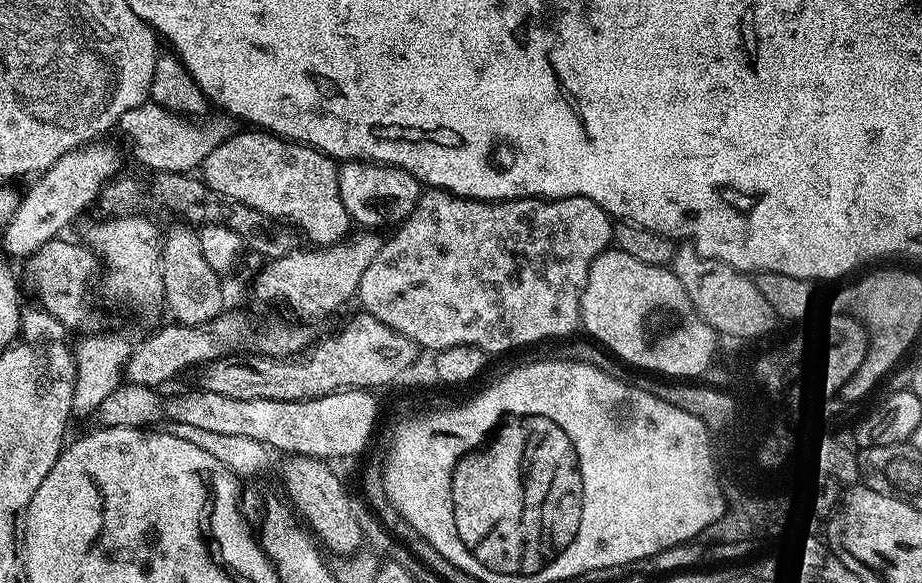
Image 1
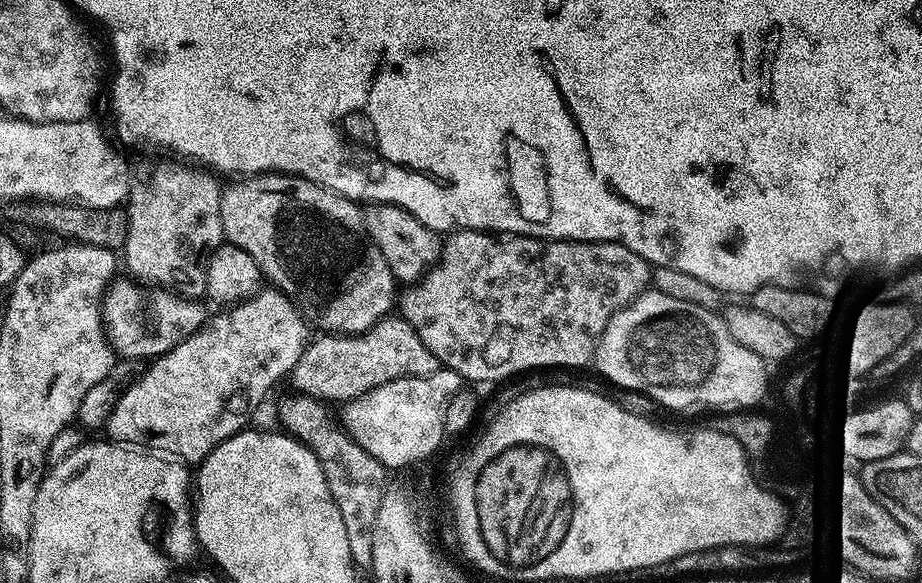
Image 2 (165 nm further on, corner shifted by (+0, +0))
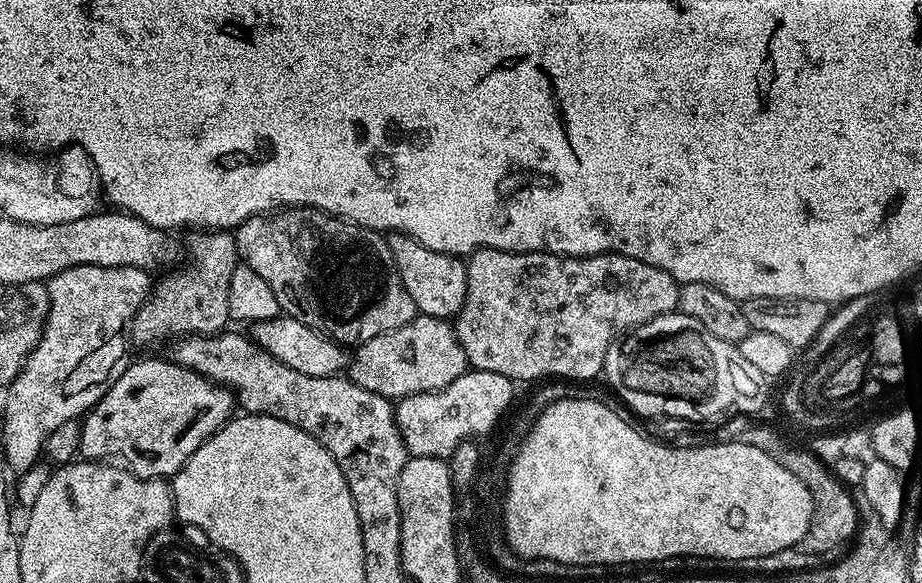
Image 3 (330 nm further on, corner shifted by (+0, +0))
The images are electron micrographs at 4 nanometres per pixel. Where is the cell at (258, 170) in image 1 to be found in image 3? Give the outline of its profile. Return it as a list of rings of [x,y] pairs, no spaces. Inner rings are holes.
[[[293,208],[270,215],[251,216],[235,229],[234,235],[237,257],[248,264],[254,274],[259,274],[269,284],[270,290],[274,290],[281,313],[293,316],[303,325],[331,337],[336,343],[359,345],[378,334],[406,326],[418,314],[414,298],[410,298],[402,286],[387,237],[372,228],[331,217],[316,208]]]

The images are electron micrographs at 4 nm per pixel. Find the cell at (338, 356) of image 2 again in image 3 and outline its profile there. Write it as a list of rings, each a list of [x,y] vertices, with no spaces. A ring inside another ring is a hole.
[[[417,314],[406,326],[361,343],[355,352],[356,361],[353,364],[351,361],[346,368],[350,379],[362,386],[362,390],[382,394],[393,402],[419,392],[437,392],[470,368],[466,350],[462,350],[453,325],[448,320],[423,314]]]

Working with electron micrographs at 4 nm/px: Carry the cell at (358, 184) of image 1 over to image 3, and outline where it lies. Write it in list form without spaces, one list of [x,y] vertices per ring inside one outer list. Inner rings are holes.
[[[400,232],[387,237],[390,253],[393,254],[394,266],[402,278],[406,294],[414,298],[417,313],[436,316],[440,320],[455,317],[464,305],[468,293],[468,270],[465,261],[459,256],[447,256],[445,252],[435,252],[413,236],[403,236]]]

